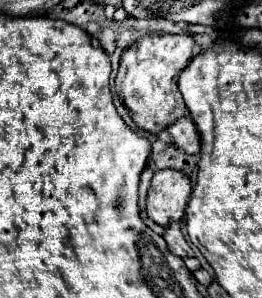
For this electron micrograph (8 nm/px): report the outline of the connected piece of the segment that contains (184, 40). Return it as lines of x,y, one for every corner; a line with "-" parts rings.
149,33
123,51
115,89
129,115
141,129
159,135
163,129
167,129
169,123
177,121
177,117
189,115
177,89
177,77
199,51
201,47
193,41
191,35
173,33

